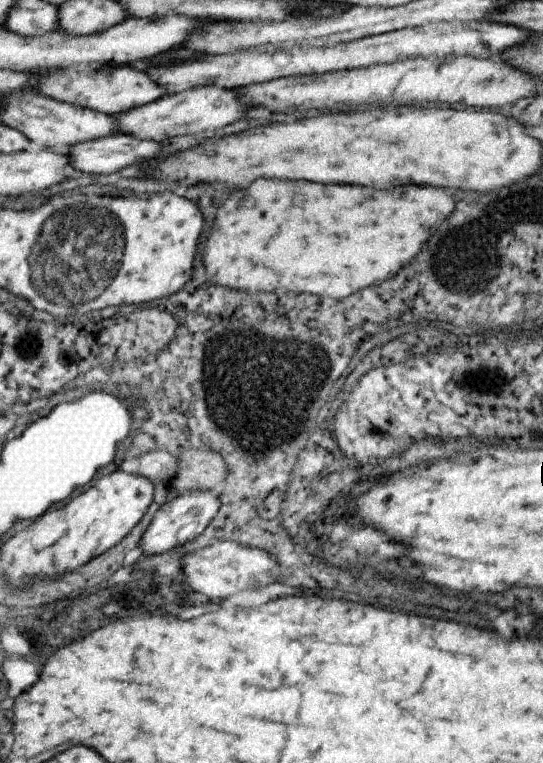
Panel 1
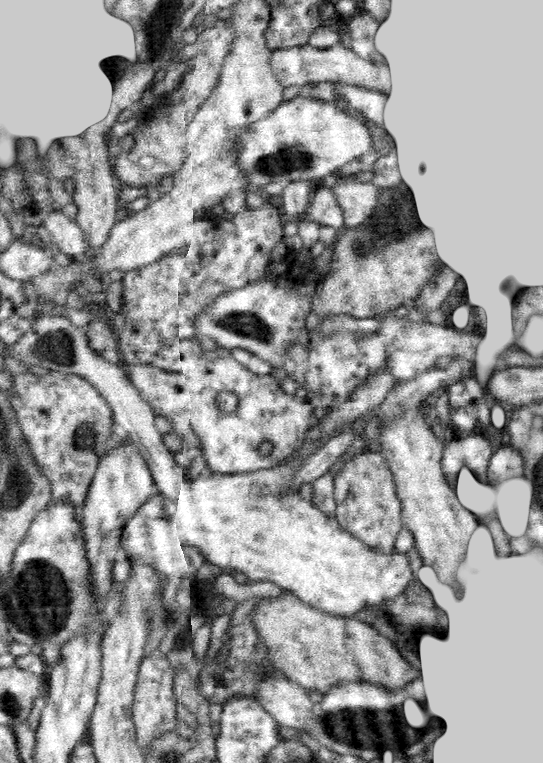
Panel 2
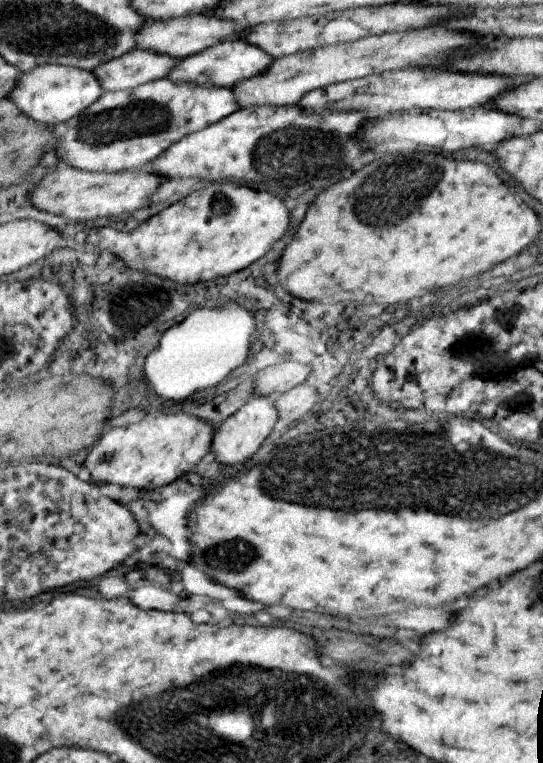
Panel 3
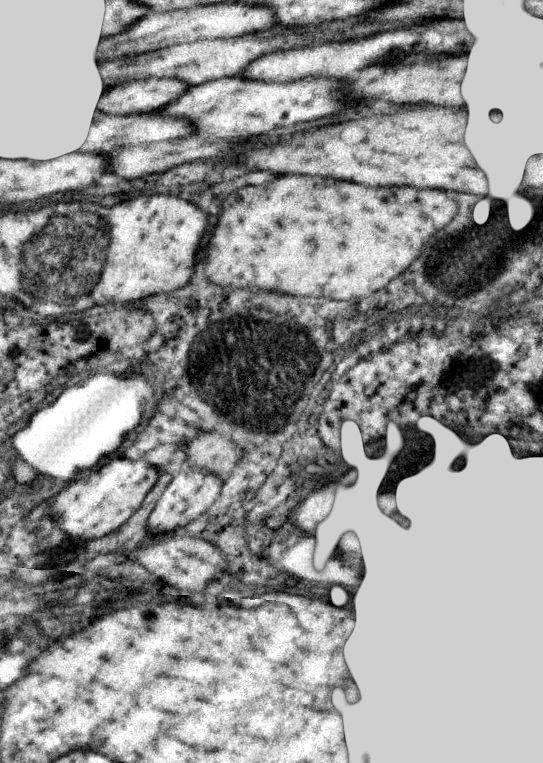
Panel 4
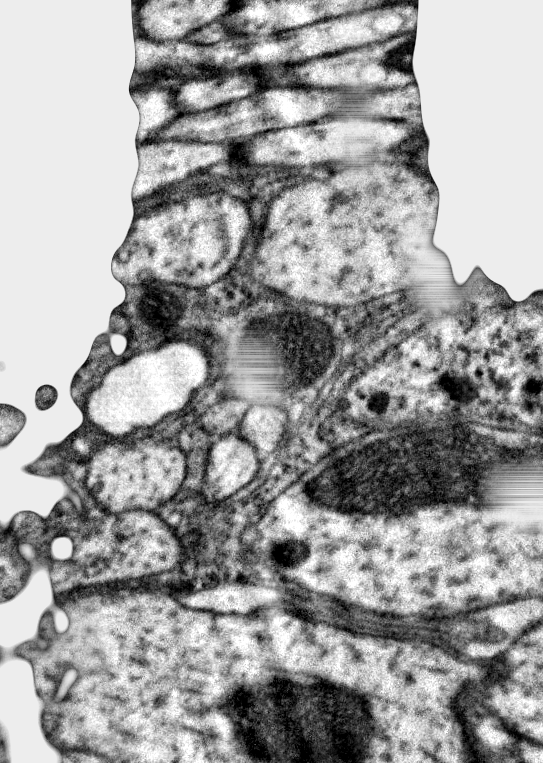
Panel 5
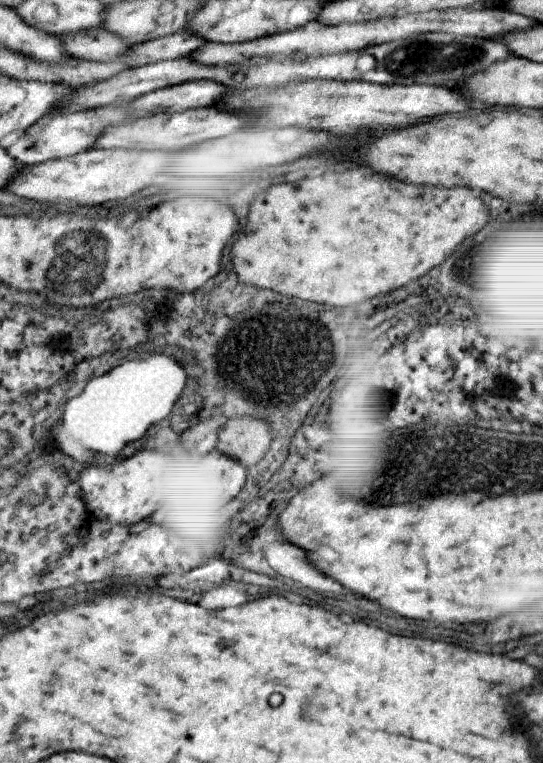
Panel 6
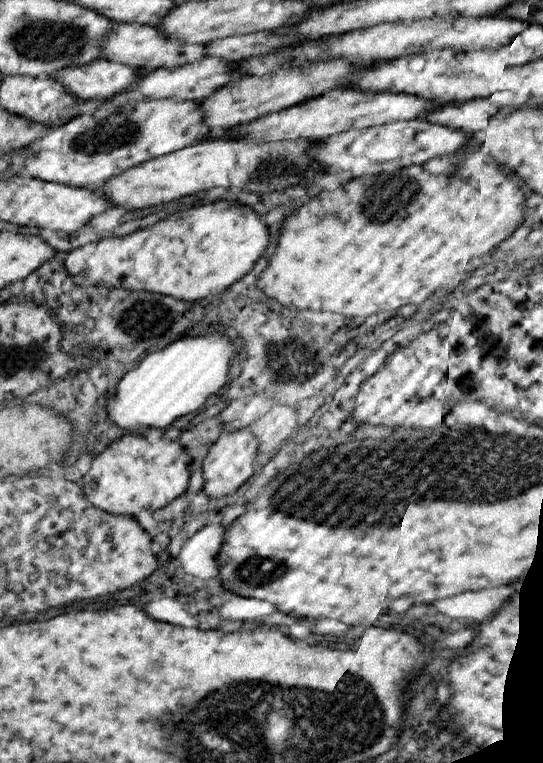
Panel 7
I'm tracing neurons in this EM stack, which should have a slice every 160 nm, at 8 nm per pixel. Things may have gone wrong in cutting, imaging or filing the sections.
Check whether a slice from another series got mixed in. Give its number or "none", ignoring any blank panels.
2

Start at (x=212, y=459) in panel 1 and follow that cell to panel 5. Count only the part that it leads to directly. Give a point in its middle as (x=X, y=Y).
(x=264, y=425)

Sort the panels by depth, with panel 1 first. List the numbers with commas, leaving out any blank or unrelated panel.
1, 4, 6, 5, 7, 3

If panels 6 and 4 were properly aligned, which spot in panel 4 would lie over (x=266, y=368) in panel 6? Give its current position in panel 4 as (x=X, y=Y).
(x=254, y=367)

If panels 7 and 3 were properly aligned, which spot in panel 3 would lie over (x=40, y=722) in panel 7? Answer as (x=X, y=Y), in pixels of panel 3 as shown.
(x=44, y=709)

